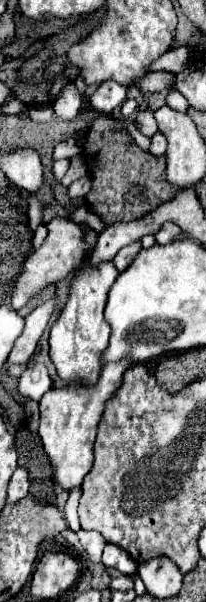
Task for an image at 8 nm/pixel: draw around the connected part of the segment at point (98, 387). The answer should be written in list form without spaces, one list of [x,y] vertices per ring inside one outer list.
[[[122,359],[118,363],[104,363],[100,371],[100,379],[94,385],[84,383],[68,383],[62,389],[50,389],[40,399],[40,439],[44,445],[44,451],[48,453],[50,465],[52,465],[52,481],[64,489],[70,491],[78,487],[84,479],[84,475],[92,469],[92,447],[96,439],[96,429],[102,419],[106,401],[120,389],[122,377],[126,369],[132,367],[130,359]]]

